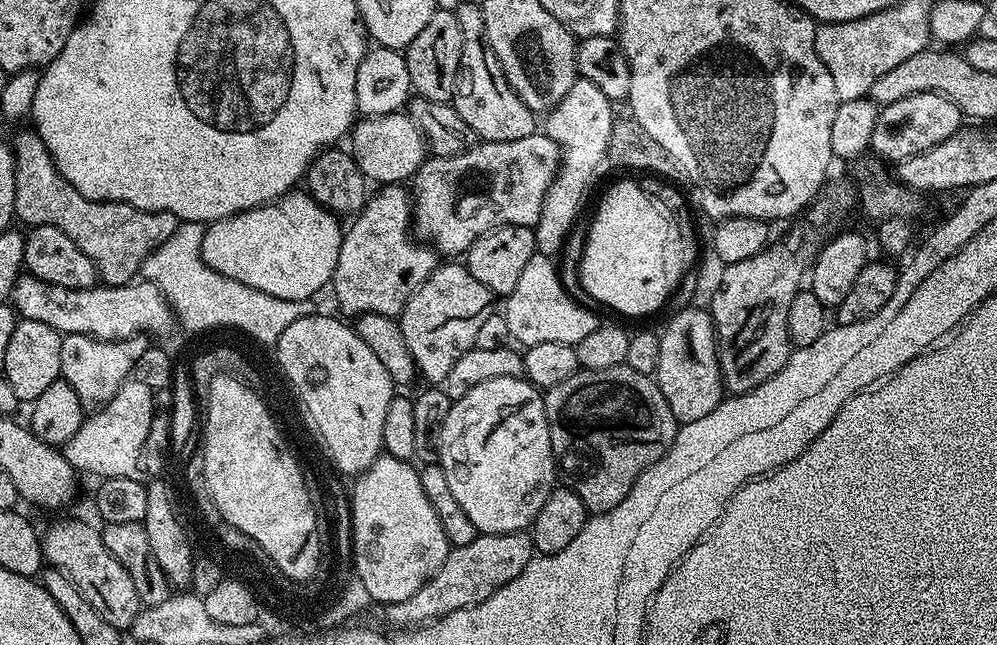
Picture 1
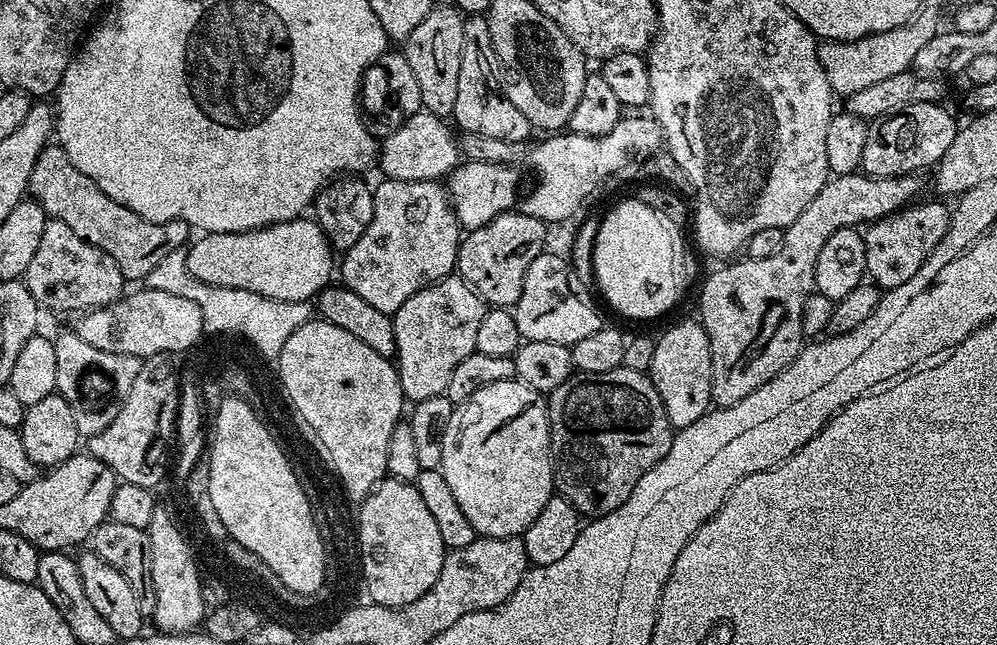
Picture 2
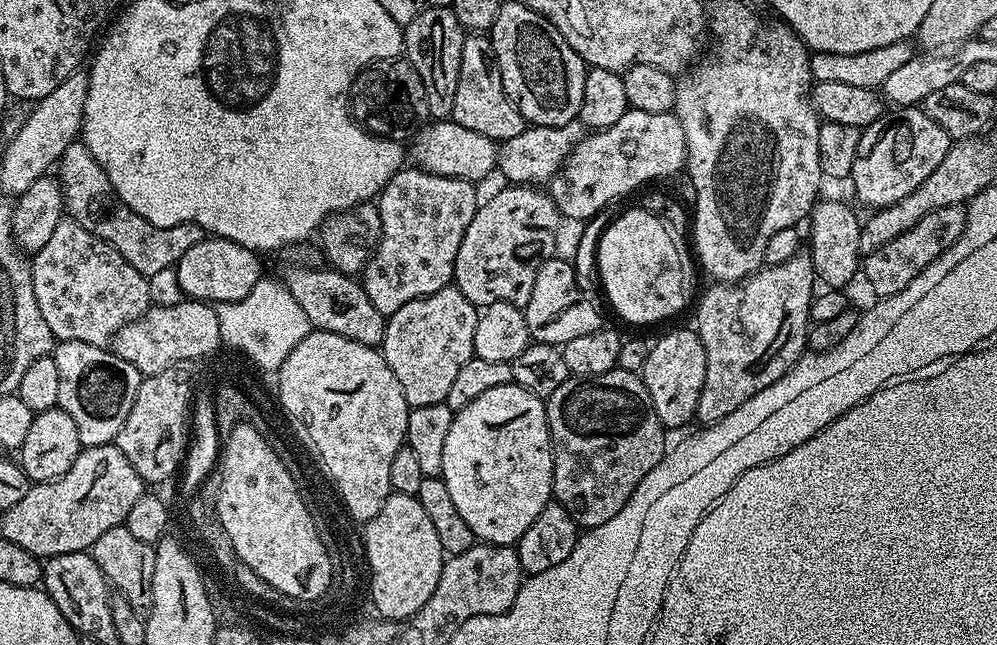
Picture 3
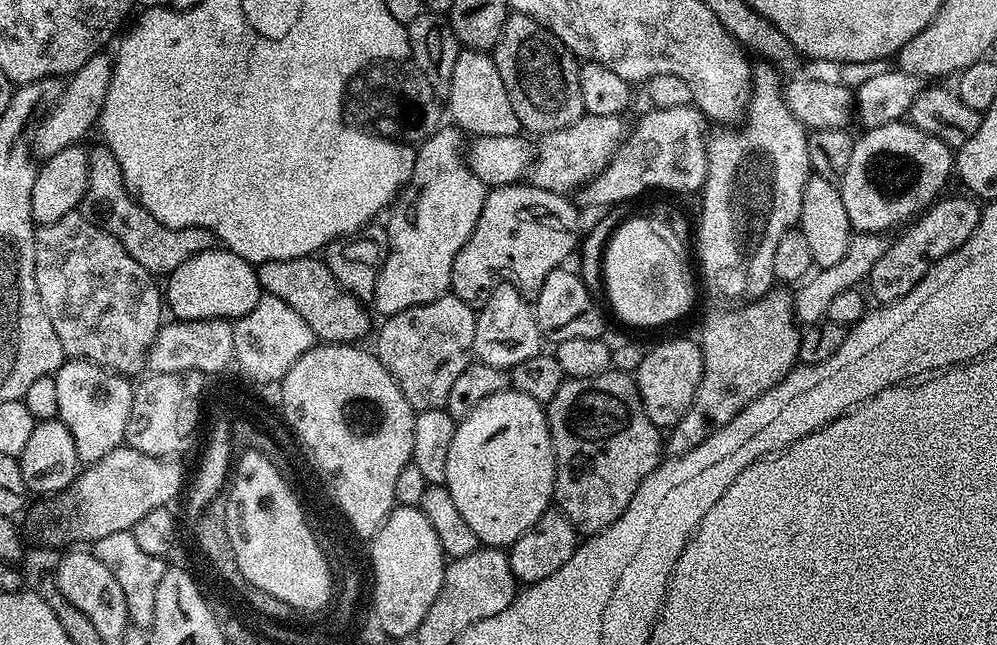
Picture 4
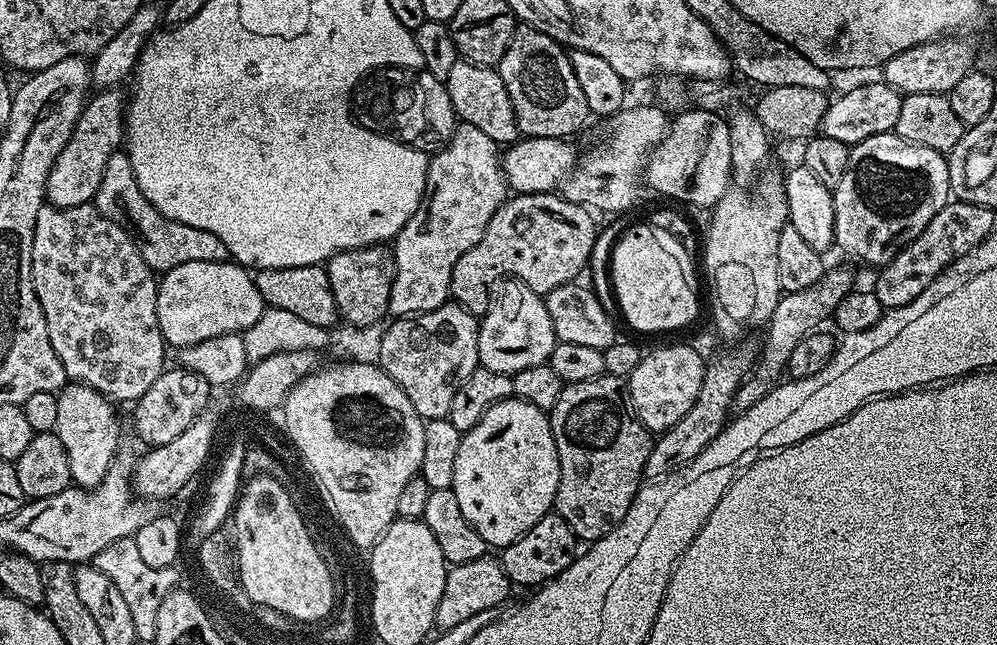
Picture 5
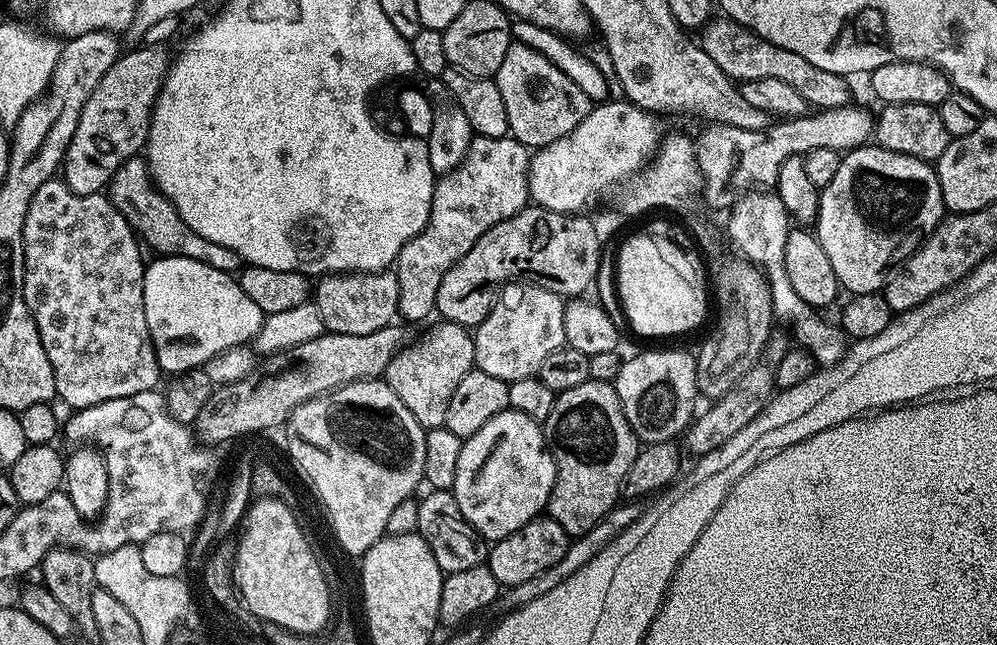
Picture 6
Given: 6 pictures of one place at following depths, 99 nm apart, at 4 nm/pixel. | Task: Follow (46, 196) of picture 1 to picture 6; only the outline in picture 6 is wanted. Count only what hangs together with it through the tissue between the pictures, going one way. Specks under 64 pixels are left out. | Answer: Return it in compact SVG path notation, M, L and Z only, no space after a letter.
M143 155L132 156L114 174L112 183L106 189L106 195L112 205L126 218L126 222L145 245L148 244L160 256L185 256L198 262L206 262L206 266L214 266L214 270L239 273L242 261L234 250L226 250L226 246L218 246L218 242L210 242L210 238L202 238L202 234L194 234L186 222L182 222L180 211L165 198L156 185L152 183L152 175L148 172L148 161Z

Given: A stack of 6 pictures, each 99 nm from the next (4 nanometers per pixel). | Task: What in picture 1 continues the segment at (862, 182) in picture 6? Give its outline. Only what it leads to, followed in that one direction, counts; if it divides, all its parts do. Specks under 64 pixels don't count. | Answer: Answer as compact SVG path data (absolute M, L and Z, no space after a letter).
M940 92L914 93L901 101L881 107L870 148L885 161L899 162L938 146L938 142L946 142L946 138L960 131L961 127L961 110L950 98Z

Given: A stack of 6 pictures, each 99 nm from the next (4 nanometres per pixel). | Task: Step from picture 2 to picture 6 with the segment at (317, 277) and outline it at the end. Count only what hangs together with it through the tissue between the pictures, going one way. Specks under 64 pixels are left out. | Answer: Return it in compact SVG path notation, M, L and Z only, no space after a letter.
M160 256L144 269L144 305L146 306L146 326L150 330L156 360L161 373L179 374L203 369L214 354L230 350L230 346L248 344L262 326L266 313L253 302L231 272L214 270L206 262L198 262L185 256Z

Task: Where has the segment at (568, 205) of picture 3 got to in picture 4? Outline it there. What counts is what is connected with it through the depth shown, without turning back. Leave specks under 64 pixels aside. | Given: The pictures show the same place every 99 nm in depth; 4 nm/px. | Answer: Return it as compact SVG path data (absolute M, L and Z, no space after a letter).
M674 106L673 108L653 107L636 125L631 125L630 131L625 135L624 141L616 150L603 172L599 172L594 179L588 181L579 189L579 203L593 204L594 207L603 209L605 206L620 206L623 200L632 200L635 196L643 194L647 188L665 188L668 192L696 192L704 187L704 179L708 173L708 137L704 132L706 117L695 106Z

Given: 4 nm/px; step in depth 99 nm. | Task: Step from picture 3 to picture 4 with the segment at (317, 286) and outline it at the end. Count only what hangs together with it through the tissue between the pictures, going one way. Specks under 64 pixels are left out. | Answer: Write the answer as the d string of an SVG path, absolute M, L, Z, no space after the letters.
M310 255L262 262L255 265L255 270L259 291L274 298L282 298L286 306L294 309L310 325L310 330L314 330L317 341L326 344L350 344L363 341L360 339L368 332L369 309L365 301L352 296L336 281L323 259Z

